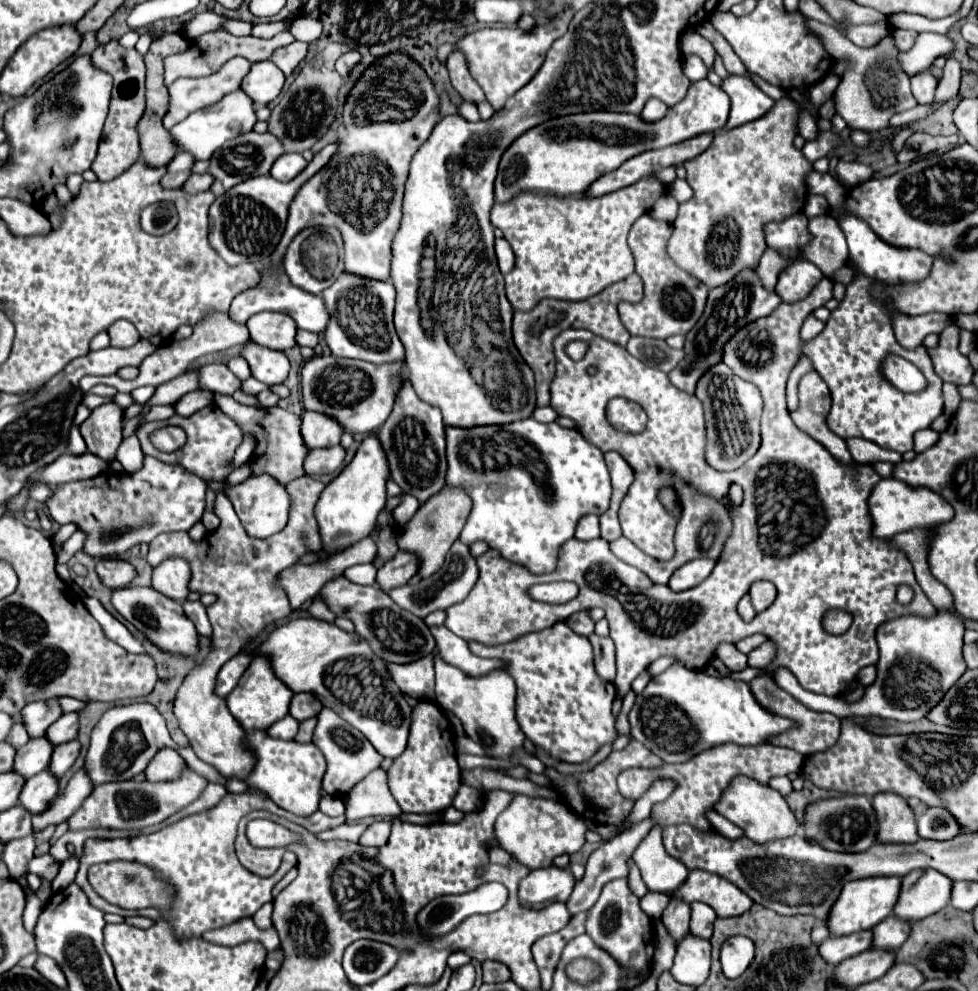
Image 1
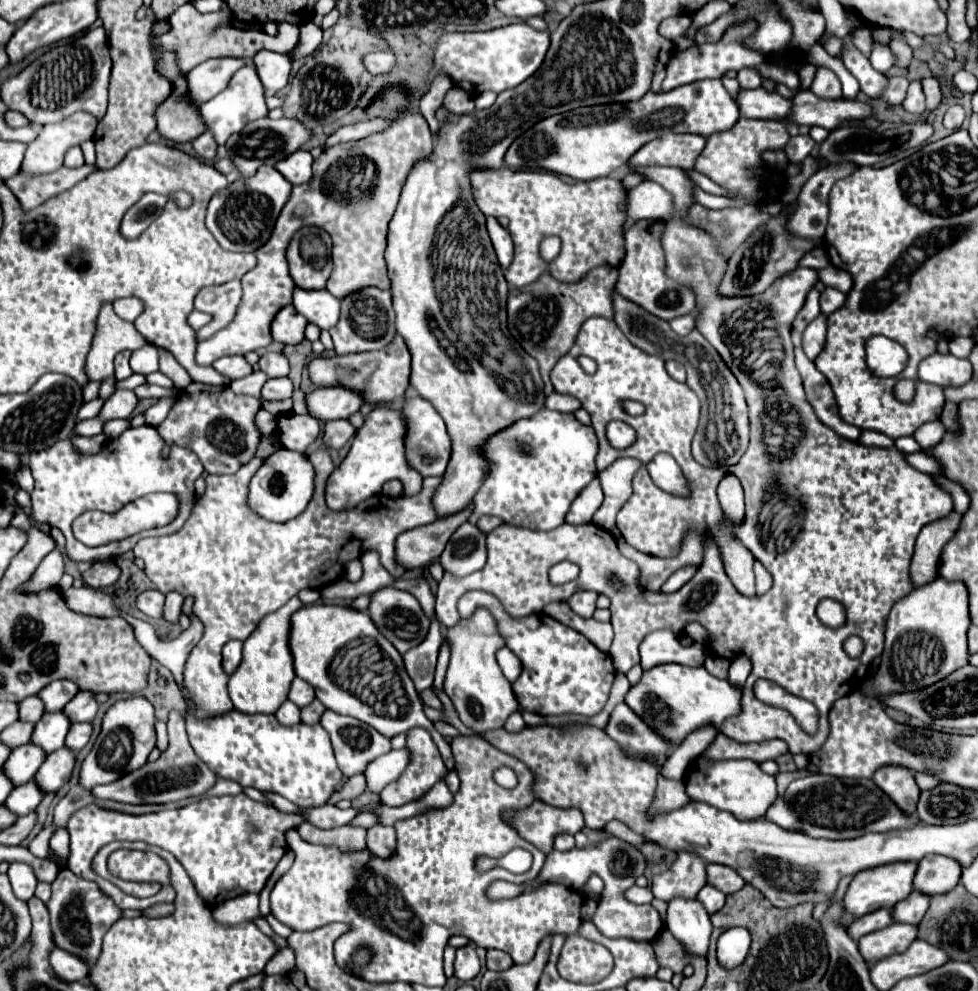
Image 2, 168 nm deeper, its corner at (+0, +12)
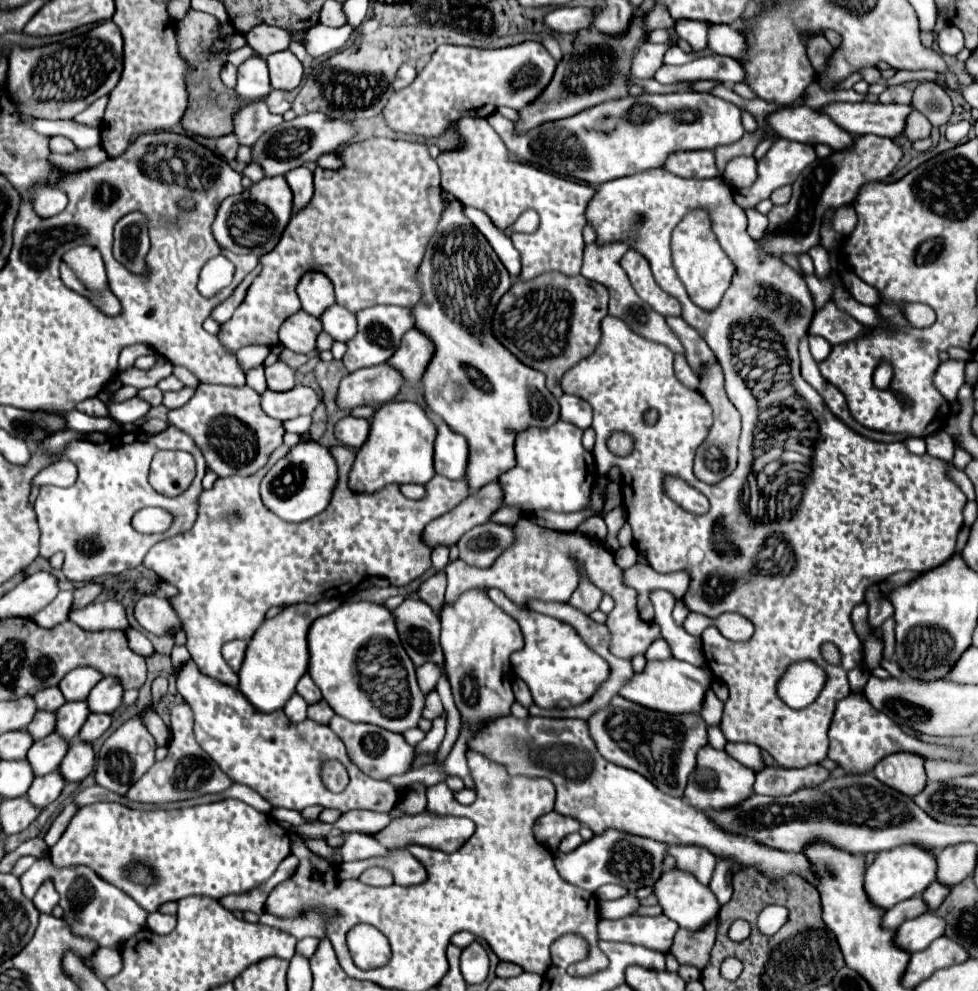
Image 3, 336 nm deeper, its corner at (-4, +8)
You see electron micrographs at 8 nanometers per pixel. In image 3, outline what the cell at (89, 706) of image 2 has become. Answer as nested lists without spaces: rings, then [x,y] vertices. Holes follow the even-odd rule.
[[[103,678],[97,682],[97,686],[91,690],[87,698],[89,712],[113,714],[121,704],[121,696],[123,696],[121,684],[117,684],[117,680],[113,678]]]

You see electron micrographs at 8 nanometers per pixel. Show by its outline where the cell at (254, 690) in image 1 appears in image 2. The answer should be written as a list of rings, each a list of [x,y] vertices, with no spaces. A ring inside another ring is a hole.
[[[295,596],[277,612],[263,618],[257,630],[243,642],[243,660],[229,678],[229,694],[233,708],[243,714],[275,714],[277,708],[287,700],[289,686],[295,678],[293,656],[289,650],[291,616],[301,608],[301,600]]]

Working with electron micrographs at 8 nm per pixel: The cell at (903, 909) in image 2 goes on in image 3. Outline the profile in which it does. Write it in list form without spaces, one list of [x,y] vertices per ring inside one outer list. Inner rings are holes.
[[[931,882],[929,888],[923,892],[923,900],[929,906],[929,912],[935,912],[947,894],[949,894],[949,888],[945,888],[939,882]]]

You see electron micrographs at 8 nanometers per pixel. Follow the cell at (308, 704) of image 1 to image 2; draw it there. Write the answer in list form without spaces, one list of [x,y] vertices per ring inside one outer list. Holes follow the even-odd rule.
[[[295,678],[291,682],[291,690],[289,690],[289,700],[295,702],[299,708],[311,704],[315,700],[315,690],[301,678]]]

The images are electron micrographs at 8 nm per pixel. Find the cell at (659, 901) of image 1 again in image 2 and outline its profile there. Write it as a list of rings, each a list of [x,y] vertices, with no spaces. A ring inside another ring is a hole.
[[[633,886],[625,892],[625,898],[633,904],[649,904],[653,900],[653,894],[649,888],[639,888],[639,886]]]

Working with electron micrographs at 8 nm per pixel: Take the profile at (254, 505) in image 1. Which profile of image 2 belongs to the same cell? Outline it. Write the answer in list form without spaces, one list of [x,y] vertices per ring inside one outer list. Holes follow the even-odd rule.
[[[281,448],[275,454],[271,454],[253,476],[249,486],[249,506],[259,516],[271,522],[287,522],[291,518],[297,518],[311,502],[315,490],[313,482],[315,482],[315,468],[309,462],[307,454]]]

